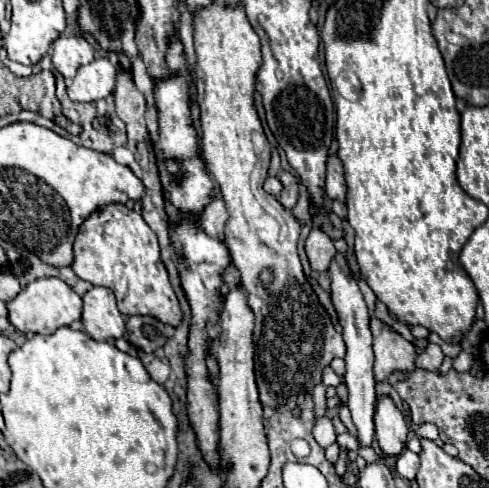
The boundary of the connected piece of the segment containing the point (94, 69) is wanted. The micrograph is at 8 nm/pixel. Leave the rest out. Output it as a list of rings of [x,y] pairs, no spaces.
[[[108,58],[80,66],[74,82],[68,86],[68,96],[76,102],[96,102],[114,92],[116,66]]]

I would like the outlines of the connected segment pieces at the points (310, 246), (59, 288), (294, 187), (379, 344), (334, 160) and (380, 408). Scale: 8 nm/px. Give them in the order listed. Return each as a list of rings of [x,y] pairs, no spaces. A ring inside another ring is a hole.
[[[314,228],[310,232],[310,236],[306,238],[306,254],[308,254],[312,270],[324,272],[324,270],[328,270],[330,260],[336,254],[336,248],[334,248],[334,244],[332,244],[328,234],[324,234],[322,230]]]
[[[42,278],[30,282],[14,300],[6,302],[8,320],[20,332],[34,334],[52,334],[62,326],[70,326],[74,320],[80,320],[82,298],[60,278]]]
[[[280,172],[278,178],[282,182],[282,192],[278,194],[278,202],[286,210],[292,210],[296,200],[298,200],[298,182],[296,182],[296,178],[290,172]]]
[[[372,316],[372,336],[374,336],[374,376],[376,380],[386,380],[386,376],[394,370],[402,370],[410,374],[414,370],[414,344],[404,340],[398,332],[394,332],[386,322]]]
[[[330,154],[326,160],[326,194],[332,200],[344,200],[346,198],[346,182],[344,182],[344,168],[336,154]]]
[[[390,396],[378,398],[374,412],[374,426],[376,426],[376,440],[382,452],[388,456],[398,456],[406,446],[410,428]]]

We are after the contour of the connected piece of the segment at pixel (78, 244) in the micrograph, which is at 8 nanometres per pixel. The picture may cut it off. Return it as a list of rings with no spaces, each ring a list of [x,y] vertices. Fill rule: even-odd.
[[[124,204],[104,206],[84,220],[74,240],[72,270],[92,286],[110,288],[124,316],[148,314],[174,328],[182,322],[178,298],[160,260],[158,238],[144,218],[134,210],[128,210]]]

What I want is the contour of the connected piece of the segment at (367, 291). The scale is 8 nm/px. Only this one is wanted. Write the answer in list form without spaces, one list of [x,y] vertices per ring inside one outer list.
[[[363,279],[358,280],[358,286],[366,301],[369,314],[372,315],[375,309],[375,302],[376,302],[377,297],[375,293],[373,292],[373,290],[368,286],[365,280]]]

